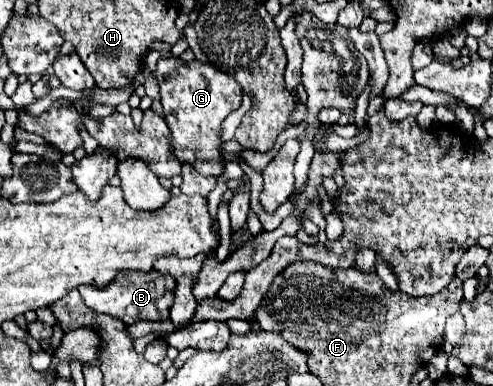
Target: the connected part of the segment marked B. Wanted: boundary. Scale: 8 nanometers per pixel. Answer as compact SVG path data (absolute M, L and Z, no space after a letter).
M124 271L114 279L114 283L106 287L78 287L84 303L96 311L106 313L116 319L122 319L124 323L136 323L136 321L162 321L168 319L170 305L174 301L174 279L170 275L160 275L156 271Z

